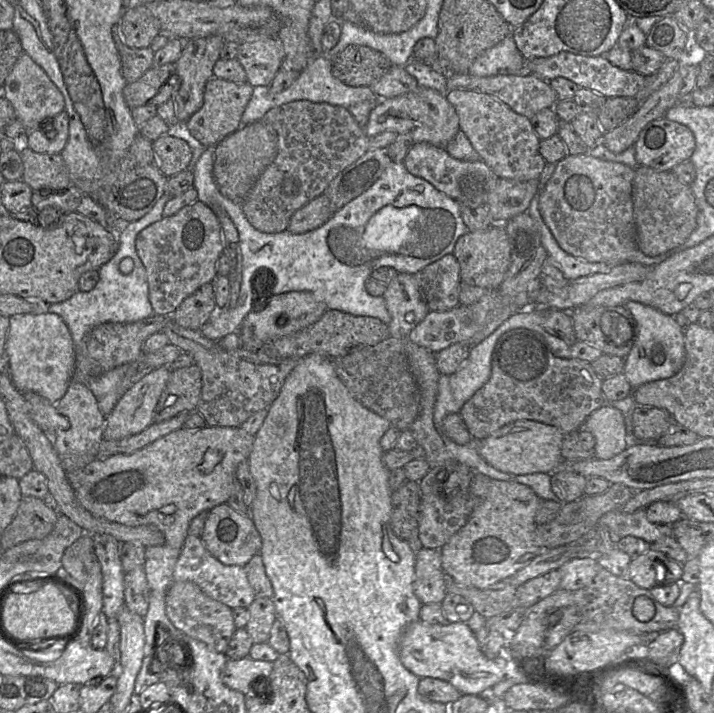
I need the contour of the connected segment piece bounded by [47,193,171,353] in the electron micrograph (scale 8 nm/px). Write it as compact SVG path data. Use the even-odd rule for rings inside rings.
M165 193L144 217L135 222L125 223L119 229L119 232L116 233L118 250L111 260L100 267L100 279L91 291L78 291L64 302L47 305L48 312L59 315L66 323L71 333L76 353L85 346L87 336L92 329L100 324L107 322L133 323L154 315L154 310L149 300L146 270L136 252L136 238L142 230L164 217L164 207L170 198ZM125 258L131 258L134 262L134 269L129 275L124 275L120 271L120 263Z

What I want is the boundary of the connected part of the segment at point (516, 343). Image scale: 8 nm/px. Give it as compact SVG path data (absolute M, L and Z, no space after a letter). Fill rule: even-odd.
M515 329L504 333L498 340L493 356L489 380L474 393L460 409L470 435L482 441L500 428L518 420L534 420L560 429L564 434L578 432L588 416L607 401L602 392L602 381L591 363L553 355L542 335L527 329Z

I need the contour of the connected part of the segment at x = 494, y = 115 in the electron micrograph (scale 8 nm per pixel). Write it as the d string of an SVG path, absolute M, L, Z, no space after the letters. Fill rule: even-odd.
M454 89L445 95L457 113L460 130L480 159L499 178L521 181L539 179L546 161L539 151L540 139L527 117L517 114L502 101L485 93Z

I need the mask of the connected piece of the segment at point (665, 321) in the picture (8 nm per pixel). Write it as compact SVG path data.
M628 301L625 308L634 317L638 334L628 355L625 357L623 373L632 389L640 385L669 378L675 375L685 360L684 329L678 325L674 315L667 315L651 306Z

